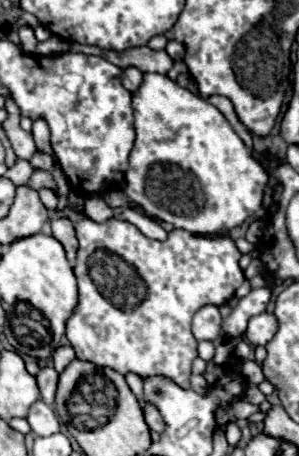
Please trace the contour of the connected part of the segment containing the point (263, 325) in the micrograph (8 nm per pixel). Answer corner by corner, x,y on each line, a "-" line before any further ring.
260,313
248,321
244,337
252,345
266,345
274,337
276,331
278,331
278,321
274,319
274,315
272,313

